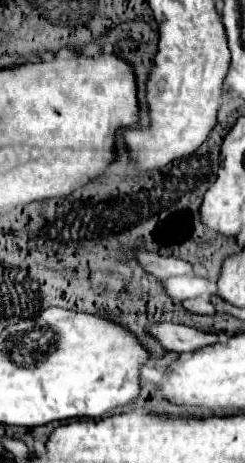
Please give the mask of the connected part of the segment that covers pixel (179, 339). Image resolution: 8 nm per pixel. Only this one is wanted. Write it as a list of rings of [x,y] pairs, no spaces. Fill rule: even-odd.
[[[174,323],[152,325],[148,331],[154,337],[158,337],[168,351],[176,351],[176,353],[194,353],[198,349],[204,349],[206,345],[214,345],[220,341],[216,333],[204,333],[200,329],[174,325]]]

